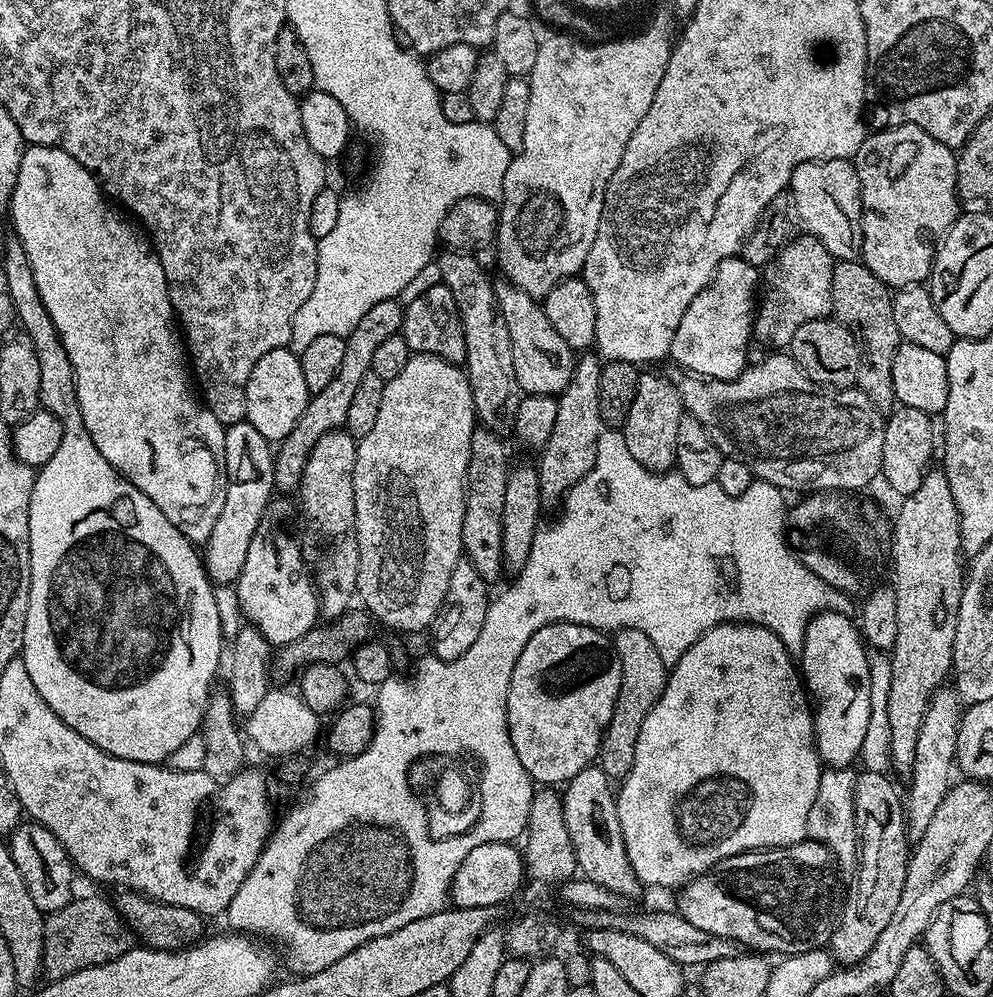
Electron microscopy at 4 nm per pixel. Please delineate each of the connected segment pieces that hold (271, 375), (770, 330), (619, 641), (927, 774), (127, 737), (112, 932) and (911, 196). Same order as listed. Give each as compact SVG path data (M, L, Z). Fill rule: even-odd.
M291 347L270 350L270 354L262 354L262 358L254 362L254 370L250 370L250 378L246 382L247 423L252 424L262 438L270 442L282 441L290 430L294 430L298 418L302 418L302 410L306 410L309 399L299 355Z
M811 234L795 240L789 239L784 247L763 265L762 291L758 296L758 307L754 313L754 336L769 344L769 349L784 350L794 338L794 330L806 322L822 320L833 315L832 279L834 270L832 255L826 246Z
M621 628L615 633L616 653L622 666L622 682L614 706L614 714L608 723L608 729L600 740L598 767L613 782L623 781L628 771L634 766L634 756L642 722L646 714L658 702L668 684L669 665L662 662L662 654L654 647L654 642L637 628Z
M941 686L936 689L936 693L930 698L930 706L926 712L926 718L922 718L922 726L920 727L920 733L918 734L918 750L916 751L916 764L912 767L910 773L910 779L912 779L912 786L908 792L906 790L906 831L913 841L920 840L922 834L926 834L926 826L930 826L930 821L934 819L934 813L938 810L938 806L942 806L942 798L946 798L949 788L954 783L954 777L952 777L952 768L954 772L954 765L956 764L956 738L957 732L960 729L960 721L962 719L962 705L960 702L960 695L956 693L955 687Z
M9 238L4 244L4 264L2 271L6 274L6 286L10 290L10 302L16 307L16 319L19 327L24 327L23 335L32 341L34 354L38 354L38 374L36 375L36 390L38 404L41 409L55 410L55 414L62 422L62 442L58 445L58 451L50 462L41 464L36 472L34 490L30 498L30 570L32 571L32 585L30 586L30 598L26 610L26 626L24 627L24 647L22 658L26 662L26 670L30 670L30 678L34 686L38 686L38 694L42 694L44 701L54 710L66 726L70 726L82 738L86 738L94 746L98 746L106 754L117 756L123 760L133 760L143 764L163 765L186 742L191 736L201 731L204 722L204 711L208 705L208 697L213 691L212 679L220 668L220 608L216 605L214 585L204 571L204 561L201 553L138 490L120 471L108 464L106 458L94 446L94 438L90 438L90 430L86 430L86 422L82 418L82 410L78 406L78 394L76 393L76 371L66 354L66 348L62 346L58 330L46 314L46 308L42 306L42 300L38 294L38 286L34 282L34 270L30 270L30 258L26 258L26 250L19 240Z
M84 896L73 898L69 904L62 906L57 912L47 913L44 921L44 945L42 946L43 975L49 981L61 980L78 970L93 968L111 960L117 960L134 946L134 933L123 920L120 911L111 899L103 900L100 896Z
M903 124L897 128L884 126L876 131L880 132L874 133L873 136L872 133L865 135L862 146L856 151L854 157L856 173L860 179L860 225L862 226L862 250L860 254L862 262L879 280L887 284L889 289L899 290L909 288L911 284L923 285L931 277L932 264L936 261L938 241L951 228L952 223L956 221L958 215L958 209L956 209L956 200L958 201L956 190L957 153L942 142L938 142L938 138L930 138L930 134L926 134L926 130L922 130L913 124Z

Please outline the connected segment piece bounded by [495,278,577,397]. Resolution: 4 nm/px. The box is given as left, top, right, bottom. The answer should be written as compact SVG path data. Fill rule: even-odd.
M503 278L497 279L495 285L496 301L502 318L506 318L506 330L510 330L514 374L520 383L521 393L529 396L546 394L559 397L566 390L572 371L576 368L577 357L573 348L562 342L558 330L550 326L550 318L546 318L543 303L539 299L526 294L526 290L509 284Z

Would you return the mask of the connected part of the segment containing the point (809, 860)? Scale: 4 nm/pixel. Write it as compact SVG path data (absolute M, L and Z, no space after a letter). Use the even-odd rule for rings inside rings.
M808 838L798 844L789 844L782 848L765 848L763 850L753 850L750 852L740 852L737 856L731 856L725 860L720 860L713 868L710 874L695 877L688 881L679 889L680 897L677 898L675 907L680 915L686 918L686 922L694 922L694 926L699 926L710 934L725 936L730 940L736 940L745 949L751 950L756 954L769 954L768 952L777 952L777 957L797 956L803 952L809 952L815 948L824 948L831 941L832 932L836 929L836 921L840 919L842 905L845 903L845 893L840 893L841 873L836 866L836 859L832 852L826 846L817 844L815 840Z

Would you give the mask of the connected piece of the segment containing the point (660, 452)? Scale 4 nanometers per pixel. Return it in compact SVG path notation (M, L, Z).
M645 371L636 387L634 406L622 425L630 454L646 470L665 473L675 469L678 450L678 422L686 415L675 383L664 376Z

